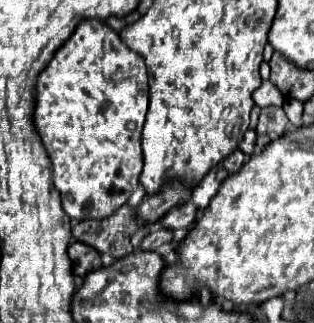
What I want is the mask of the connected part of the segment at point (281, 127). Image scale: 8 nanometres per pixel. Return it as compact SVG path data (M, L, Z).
M265 106L265 108L261 108L259 124L255 130L257 130L257 134L267 134L267 136L271 136L271 140L277 140L279 136L283 136L287 124L289 124L289 120L287 120L283 108Z

